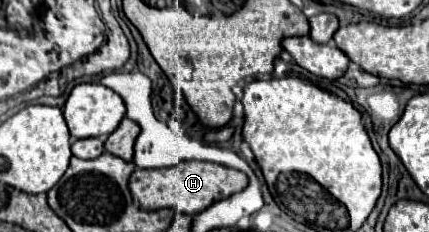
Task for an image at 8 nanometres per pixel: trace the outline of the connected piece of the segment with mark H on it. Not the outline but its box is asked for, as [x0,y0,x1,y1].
[130,161,248,215]

